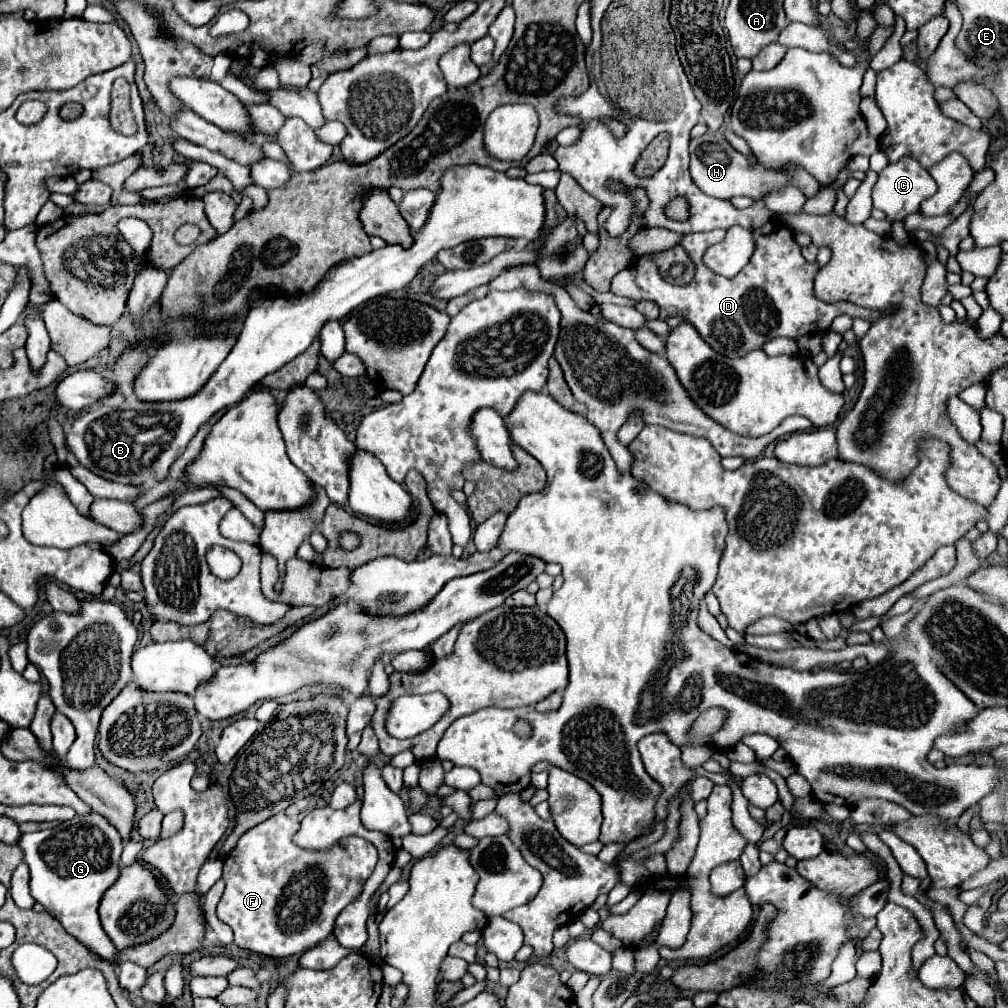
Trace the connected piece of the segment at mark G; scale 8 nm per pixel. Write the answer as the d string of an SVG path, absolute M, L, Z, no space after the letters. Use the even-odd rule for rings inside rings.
M88 813L76 815L70 821L60 823L54 829L44 829L36 833L26 833L20 837L18 845L24 851L24 861L30 867L30 891L32 897L54 915L62 927L82 941L90 951L112 961L116 957L116 947L104 933L98 919L98 903L104 891L120 875L120 855L122 837L102 815Z

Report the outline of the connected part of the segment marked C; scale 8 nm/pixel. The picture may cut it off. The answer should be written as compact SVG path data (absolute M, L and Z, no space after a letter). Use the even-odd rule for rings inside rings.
M908 155L906 159L900 159L898 163L886 165L878 173L878 181L872 189L872 201L874 201L874 207L884 211L890 221L902 221L906 215L916 213L920 209L922 201L926 201L930 195L934 195L934 191L936 191L936 183L930 177L930 173L916 159L910 159L910 155Z

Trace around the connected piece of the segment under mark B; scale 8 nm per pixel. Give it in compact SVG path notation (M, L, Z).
M482 165L446 169L442 173L440 191L436 193L428 221L424 223L422 231L412 235L414 243L410 249L400 245L374 249L362 257L334 265L310 293L292 295L286 299L270 297L262 301L262 305L248 311L230 355L196 395L178 401L154 403L124 399L120 403L96 407L72 423L66 439L68 445L72 447L80 465L104 479L136 487L164 481L172 463L186 451L192 437L208 419L212 419L224 407L228 409L242 401L244 395L264 379L264 375L278 371L306 351L318 337L324 323L332 319L340 321L366 301L404 289L426 263L436 259L440 249L452 249L464 241L482 237L514 237L534 241L544 223L542 191L544 189L540 185L530 185L524 179L510 179L504 173Z

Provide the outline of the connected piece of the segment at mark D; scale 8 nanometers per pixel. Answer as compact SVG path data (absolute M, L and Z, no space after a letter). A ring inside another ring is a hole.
M774 225L770 233L764 229L754 229L754 253L746 269L742 269L736 277L726 279L722 275L714 275L704 263L702 255L710 245L716 245L724 239L724 229L704 231L704 233L690 233L682 239L682 247L686 247L688 255L696 263L696 275L690 285L678 287L673 283L666 283L658 267L652 263L650 255L642 255L632 269L620 271L612 279L611 303L616 305L602 305L602 317L610 323L620 327L638 331L646 327L646 319L634 309L638 301L656 301L659 307L659 318L681 316L690 321L698 333L704 337L706 343L712 345L714 351L728 355L728 357L744 357L752 349L760 349L766 341L776 337L790 337L798 339L806 333L818 333L830 329L830 323L836 315L850 315L874 321L874 313L862 309L849 301L824 303L816 295L812 295L812 279L818 271L816 263L808 263L802 253L800 245L794 241L794 233L782 225Z

